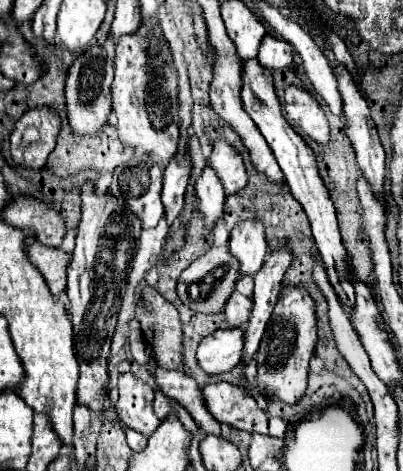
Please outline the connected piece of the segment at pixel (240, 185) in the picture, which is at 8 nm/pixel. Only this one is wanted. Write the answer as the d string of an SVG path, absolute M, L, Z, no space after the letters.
M216 141L212 155L208 159L210 167L216 171L218 179L222 181L226 195L234 195L236 191L244 189L248 183L248 175L242 163L242 157L224 141Z

